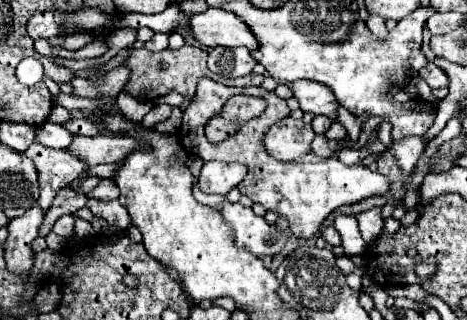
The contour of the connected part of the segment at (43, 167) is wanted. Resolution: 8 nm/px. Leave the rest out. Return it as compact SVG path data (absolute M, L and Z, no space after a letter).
M32 143L24 151L30 159L34 159L34 165L38 169L40 177L40 207L48 211L54 195L76 181L84 169L88 169L86 161L78 159L76 155L70 155L68 149L52 149L52 147L42 147L40 143Z

